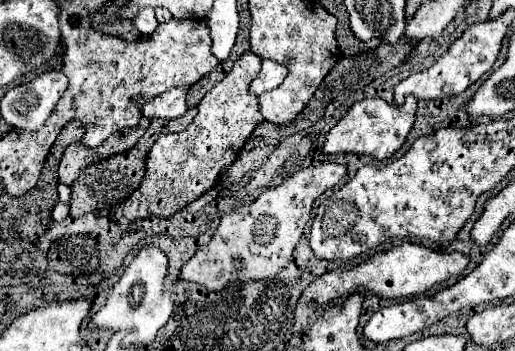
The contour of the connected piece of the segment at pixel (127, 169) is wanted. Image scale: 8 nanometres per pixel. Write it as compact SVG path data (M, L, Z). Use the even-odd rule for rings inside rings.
M190 107L182 117L176 117L176 119L170 119L170 121L164 121L164 119L152 119L150 127L146 129L146 133L140 137L140 141L124 151L124 153L118 153L114 157L108 157L96 165L88 165L80 171L80 175L76 177L74 185L70 187L72 189L72 195L70 195L70 215L72 217L82 217L86 213L98 213L100 209L112 209L116 205L120 205L134 189L138 189L140 181L142 181L142 175L146 171L146 157L150 153L150 147L152 143L162 135L162 133L172 133L172 131L184 131L188 127L188 123L196 117L198 113L198 107Z

